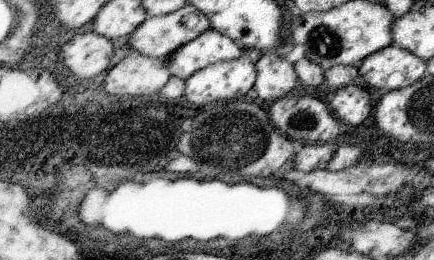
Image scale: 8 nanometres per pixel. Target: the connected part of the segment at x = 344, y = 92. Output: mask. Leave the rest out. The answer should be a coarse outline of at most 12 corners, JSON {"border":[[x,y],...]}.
{"border":[[360,83],[334,91],[336,119],[354,127],[370,111],[370,95]]}

